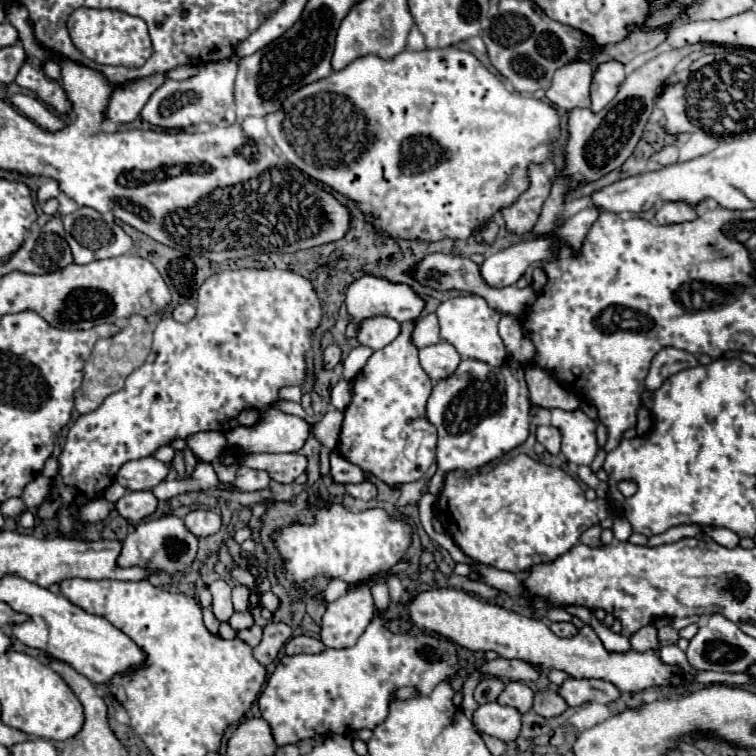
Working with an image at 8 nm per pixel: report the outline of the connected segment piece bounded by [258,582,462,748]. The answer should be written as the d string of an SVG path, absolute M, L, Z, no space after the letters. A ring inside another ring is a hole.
M374 582L370 590L374 596L378 614L374 616L374 620L368 624L368 628L364 630L364 634L358 638L358 642L352 648L342 648L342 650L326 648L318 654L284 656L276 664L274 672L268 676L264 692L258 696L258 708L262 718L270 724L270 730L278 748L284 744L296 744L300 740L312 738L314 734L350 736L360 728L374 730L378 724L386 720L388 704L390 704L390 698L394 700L396 690L412 686L418 696L428 696L434 686L438 686L440 682L450 682L458 676L462 666L458 658L458 646L452 640L436 638L434 634L428 634L416 626L412 626L412 630L408 632L390 632L382 624L382 618L390 602L388 586L386 582Z

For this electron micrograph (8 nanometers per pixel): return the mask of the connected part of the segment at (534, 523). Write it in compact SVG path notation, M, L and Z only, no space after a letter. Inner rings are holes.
M518 454L512 460L498 464L490 472L480 472L474 476L456 476L450 472L434 510L442 520L446 520L444 526L448 534L464 554L504 572L526 574L532 566L552 562L576 546L586 528L600 524L608 516L608 500L586 500L582 488L566 472L532 460L526 454Z

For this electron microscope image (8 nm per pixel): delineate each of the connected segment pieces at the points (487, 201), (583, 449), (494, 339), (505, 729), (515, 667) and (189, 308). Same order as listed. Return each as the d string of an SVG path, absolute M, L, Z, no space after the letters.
M436 48L424 52L410 52L404 50L392 60L384 60L378 56L362 56L348 64L344 70L330 74L316 84L308 84L302 90L294 92L288 100L284 100L280 112L266 116L266 124L270 134L274 136L278 148L284 152L290 164L300 168L310 178L330 186L338 194L354 200L360 212L370 214L374 218L374 230L380 236L402 238L402 240L426 240L426 242L440 242L444 238L452 240L466 240L474 232L476 226L484 228L488 220L494 216L496 210L512 206L522 192L530 186L528 166L530 164L544 164L552 158L552 142L560 136L560 116L552 104L546 100L536 100L532 96L522 96L516 92L508 92L504 84L490 74L482 62L464 50L458 48Z
M552 410L552 426L562 434L562 456L576 466L590 466L598 452L596 422L584 412Z
M474 294L448 298L446 302L442 302L438 306L436 316L440 320L442 340L450 342L462 358L474 358L474 360L486 362L490 366L500 366L506 360L506 348L502 344L502 338L498 336L500 314L492 312L492 308L488 308L488 304L484 304L484 298L474 296Z
M490 702L490 704L482 704L476 708L476 712L472 714L472 724L476 732L500 738L504 742L512 742L520 734L522 720L516 708L508 708L508 706L500 706L498 702Z
M496 658L492 662L486 662L482 670L490 676L498 676L506 680L522 680L522 682L534 682L540 676L540 666L516 658L514 660Z
M180 304L180 306L174 308L172 318L176 322L190 322L194 318L194 314L196 314L196 308L192 304Z

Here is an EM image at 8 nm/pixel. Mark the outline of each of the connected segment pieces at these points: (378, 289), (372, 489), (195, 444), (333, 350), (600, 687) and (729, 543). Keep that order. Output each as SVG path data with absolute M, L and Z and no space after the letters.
M366 274L348 286L346 306L348 306L348 314L352 318L352 324L350 324L350 328L352 328L356 324L356 320L366 320L366 318L374 318L374 316L388 316L388 318L394 318L396 322L418 320L426 302L408 284L398 284L398 282L380 278L380 276Z
M364 480L364 484L346 484L344 490L352 498L360 498L360 500L366 500L366 502L372 500L372 498L376 498L376 494L378 494L376 486L372 482L368 482L368 480Z
M196 432L186 438L186 446L200 462L214 462L220 452L226 448L226 438L222 432Z
M330 344L328 348L324 348L324 352L322 352L322 362L324 362L324 368L326 370L332 370L338 362L340 362L340 348L336 346L336 344Z
M566 680L558 694L570 704L570 706L582 706L586 702L598 702L598 704L610 704L620 696L620 690L606 682L606 680Z
M706 528L704 530L714 542L718 542L720 546L726 546L726 548L734 548L734 546L738 546L738 536L732 532L732 530L728 530L728 528Z

